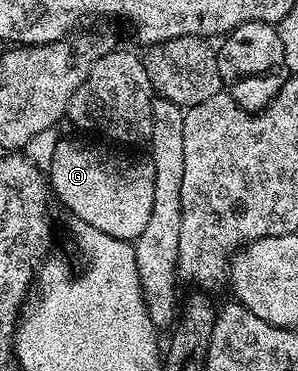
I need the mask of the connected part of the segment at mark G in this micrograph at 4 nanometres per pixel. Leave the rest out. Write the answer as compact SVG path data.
M65 138L58 139L55 146L55 154L51 158L47 169L47 184L51 189L52 195L58 196L61 199L61 204L70 212L71 215L77 216L76 218L80 223L87 226L95 226L95 230L103 230L103 234L107 234L111 238L119 238L120 240L134 241L139 234L143 234L143 226L147 226L147 222L151 219L151 205L155 202L155 170L152 163L148 159L142 158L142 160L132 160L129 156L120 156L117 151L112 147L100 148L97 144L88 144L85 140L65 140Z

